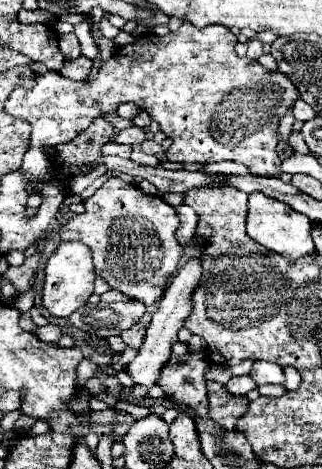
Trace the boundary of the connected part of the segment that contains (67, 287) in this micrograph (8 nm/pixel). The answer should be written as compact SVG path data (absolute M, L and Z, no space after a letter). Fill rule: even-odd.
M63 241L53 255L49 257L45 265L45 281L43 281L43 291L41 291L41 301L43 307L53 315L53 317L69 317L73 311L83 307L93 293L93 281L95 281L95 271L93 271L93 261L91 261L91 249L85 243L79 241Z

